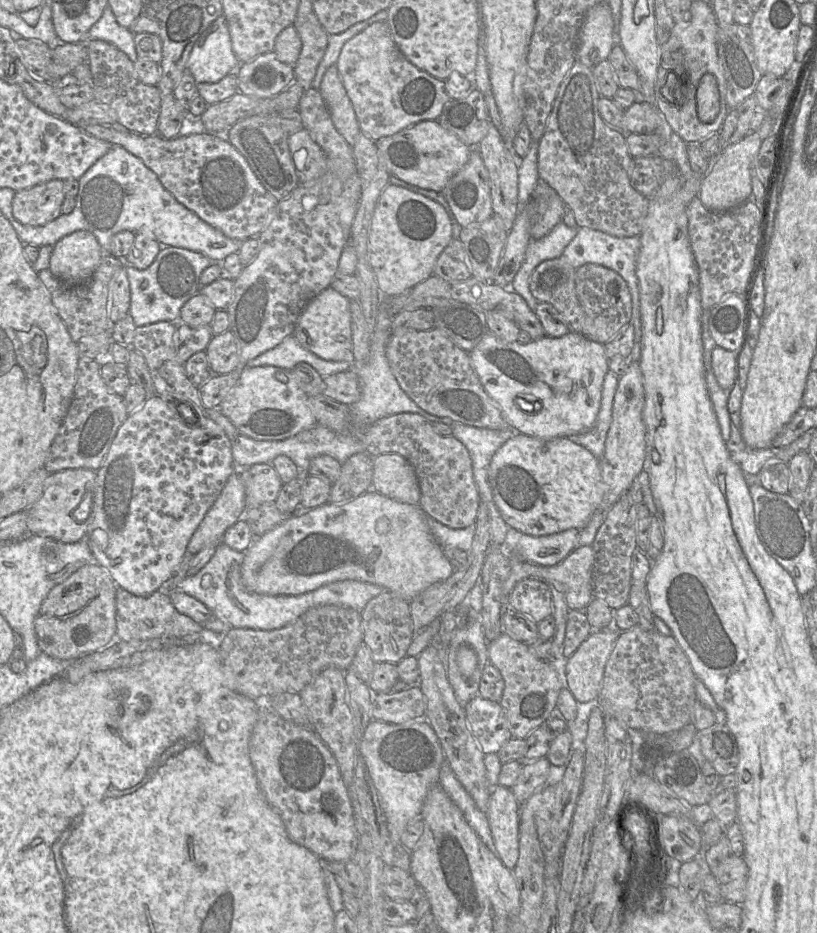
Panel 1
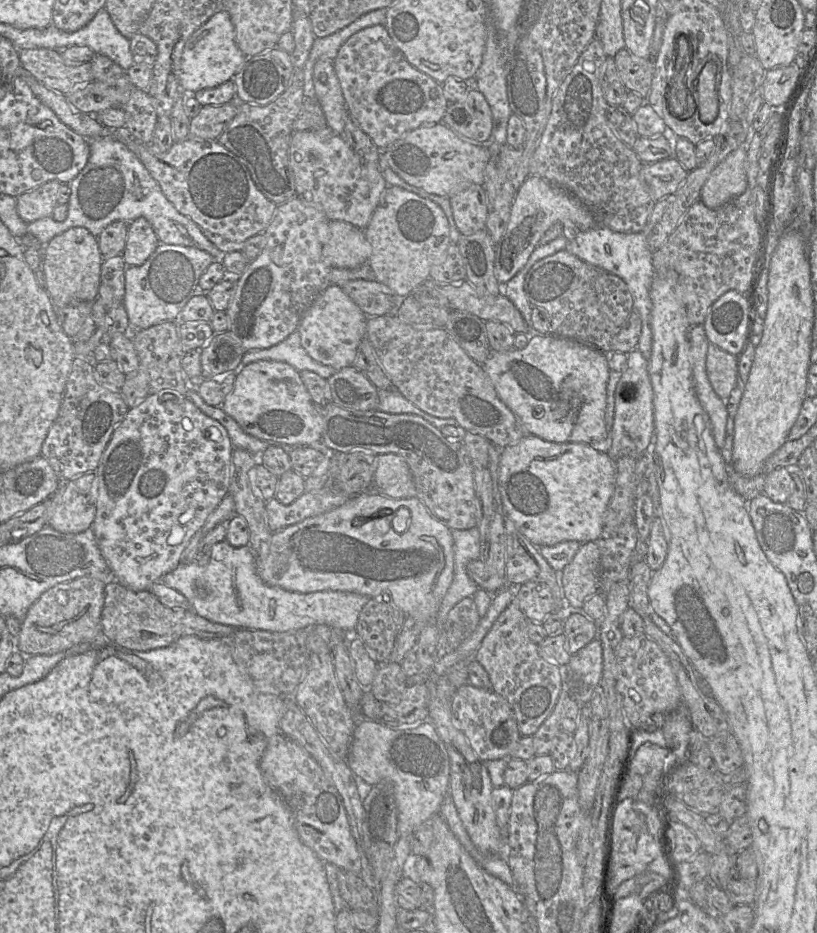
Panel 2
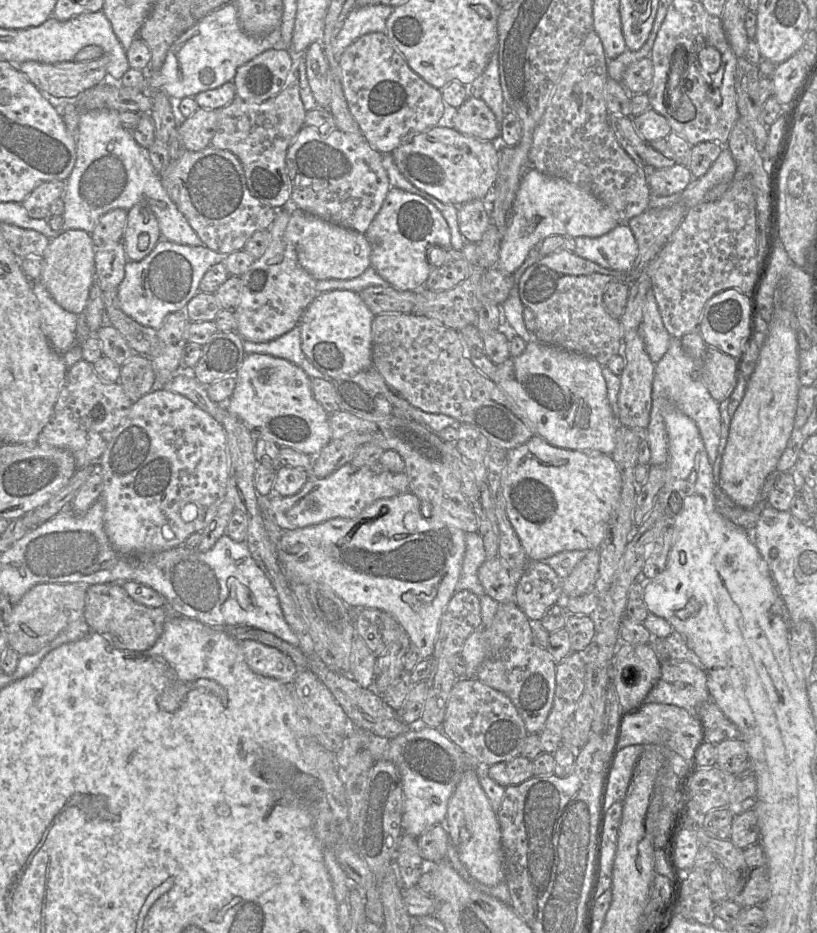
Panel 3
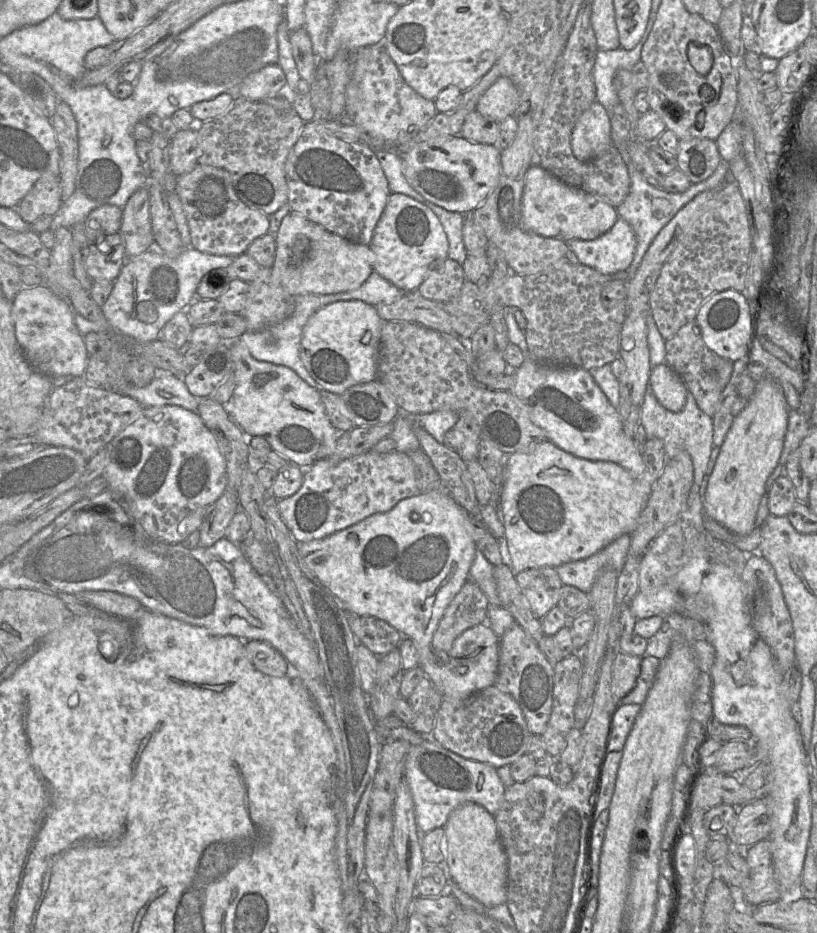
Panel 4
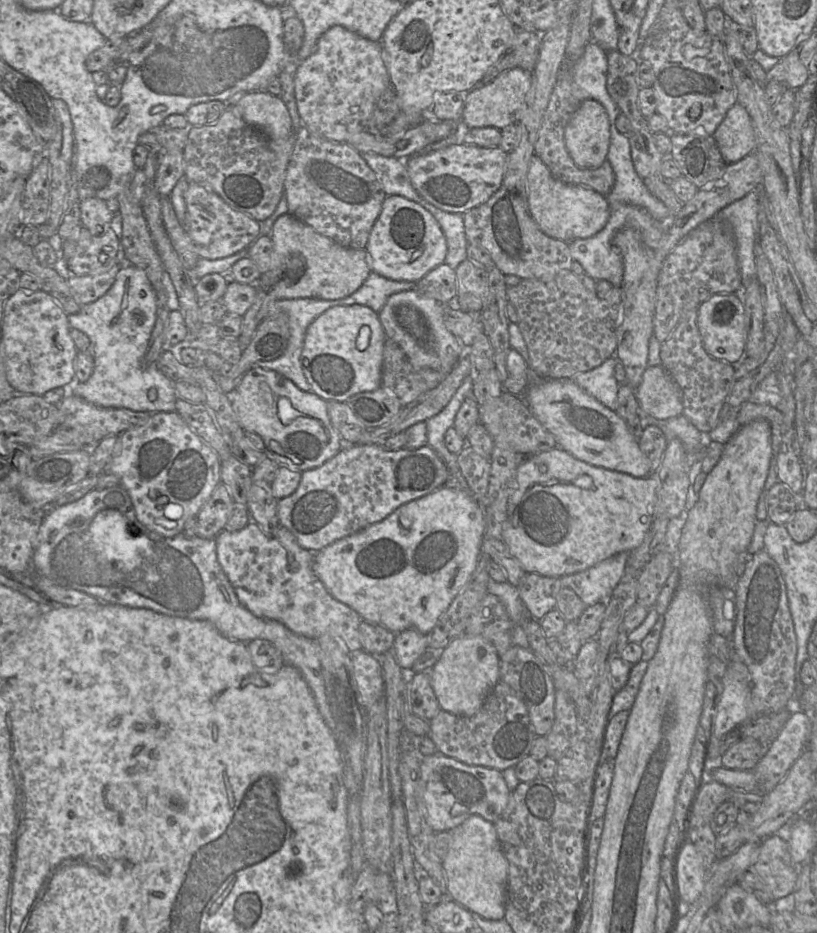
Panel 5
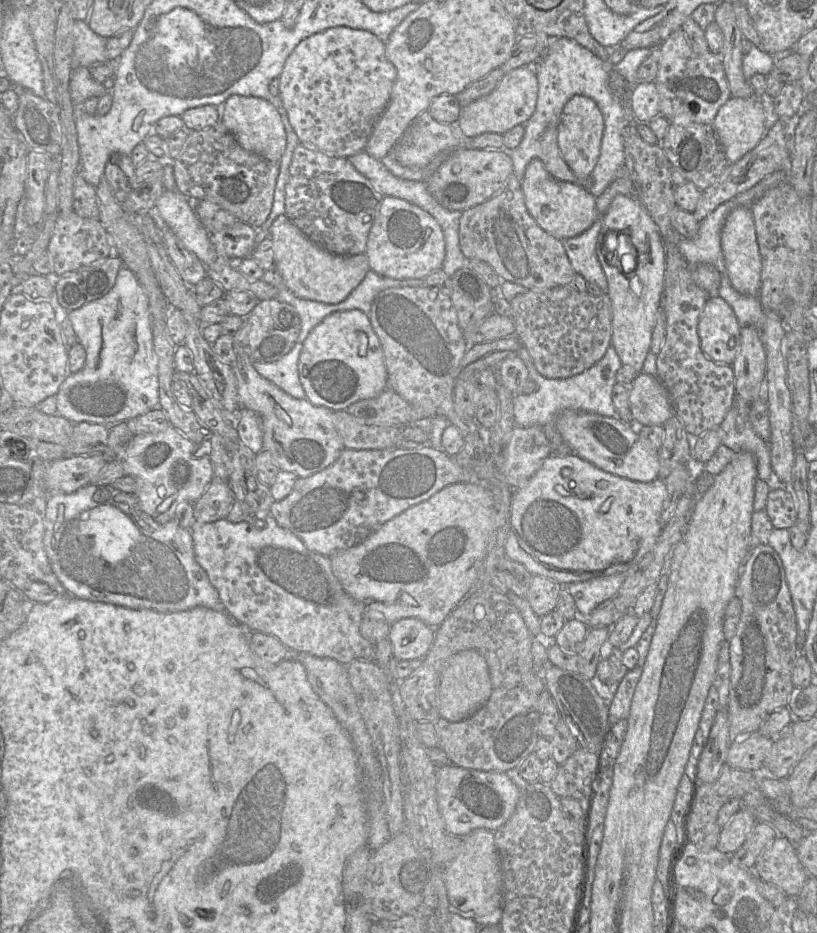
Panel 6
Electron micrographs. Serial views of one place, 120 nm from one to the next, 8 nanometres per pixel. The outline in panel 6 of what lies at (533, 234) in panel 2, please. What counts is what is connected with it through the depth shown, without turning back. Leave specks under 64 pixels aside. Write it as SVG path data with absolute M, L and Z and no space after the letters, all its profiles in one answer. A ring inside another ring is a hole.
M540 158L530 161L521 186L529 214L543 230L560 240L580 235L598 218L596 197L587 187L557 180L546 170Z

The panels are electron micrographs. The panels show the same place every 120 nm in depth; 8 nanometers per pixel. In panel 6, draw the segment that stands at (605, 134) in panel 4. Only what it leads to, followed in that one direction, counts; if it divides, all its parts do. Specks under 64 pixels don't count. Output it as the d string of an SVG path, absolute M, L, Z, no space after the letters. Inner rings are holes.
M574 95L565 104L557 128L563 159L580 180L590 179L600 155L604 132L604 118L598 104L588 96Z

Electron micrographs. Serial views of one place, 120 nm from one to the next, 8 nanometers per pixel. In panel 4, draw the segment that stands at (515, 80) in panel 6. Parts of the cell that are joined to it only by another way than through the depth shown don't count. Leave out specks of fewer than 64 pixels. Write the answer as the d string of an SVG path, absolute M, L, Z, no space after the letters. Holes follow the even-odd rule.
M500 76L479 98L476 110L497 122L513 115L519 105L519 93L506 76Z

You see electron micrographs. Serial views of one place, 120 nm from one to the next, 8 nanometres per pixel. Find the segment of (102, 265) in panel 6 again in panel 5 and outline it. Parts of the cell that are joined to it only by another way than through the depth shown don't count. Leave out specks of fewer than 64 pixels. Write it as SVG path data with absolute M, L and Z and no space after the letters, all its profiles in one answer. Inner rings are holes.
M117 262L106 272L97 275L69 275L67 283L79 304L86 305L98 300L113 285L121 265Z

